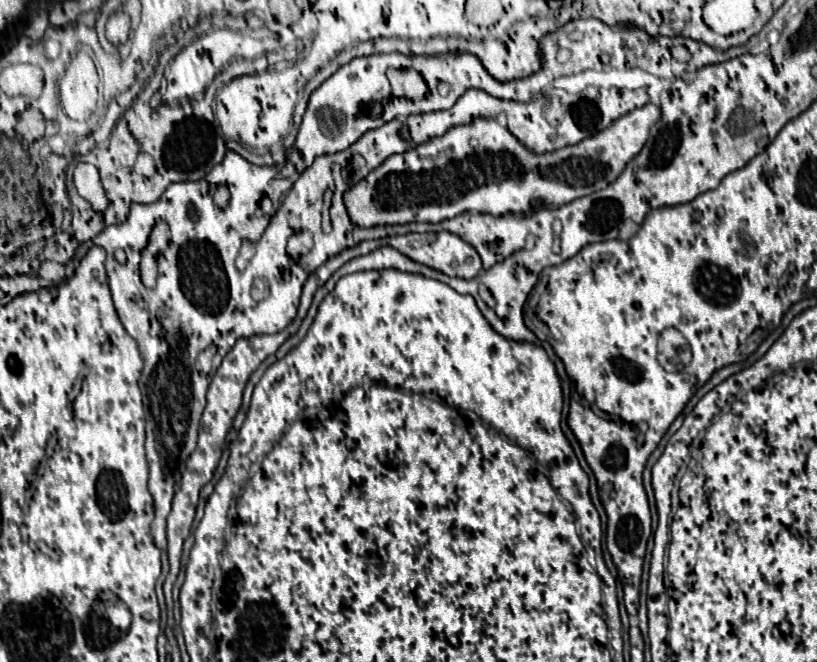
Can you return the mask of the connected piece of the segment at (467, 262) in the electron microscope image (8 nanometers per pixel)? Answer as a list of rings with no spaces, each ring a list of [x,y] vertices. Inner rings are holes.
[[[430,232],[430,234],[404,234],[404,236],[388,236],[388,238],[380,238],[380,240],[366,240],[360,242],[358,246],[354,246],[354,258],[360,254],[368,254],[370,250],[378,248],[378,246],[392,246],[396,250],[400,250],[402,254],[406,254],[408,258],[430,266],[434,270],[440,270],[448,276],[458,276],[458,278],[476,278],[480,268],[482,268],[482,260],[476,252],[474,246],[470,246],[468,242],[464,242],[460,236],[452,234],[452,232]]]

